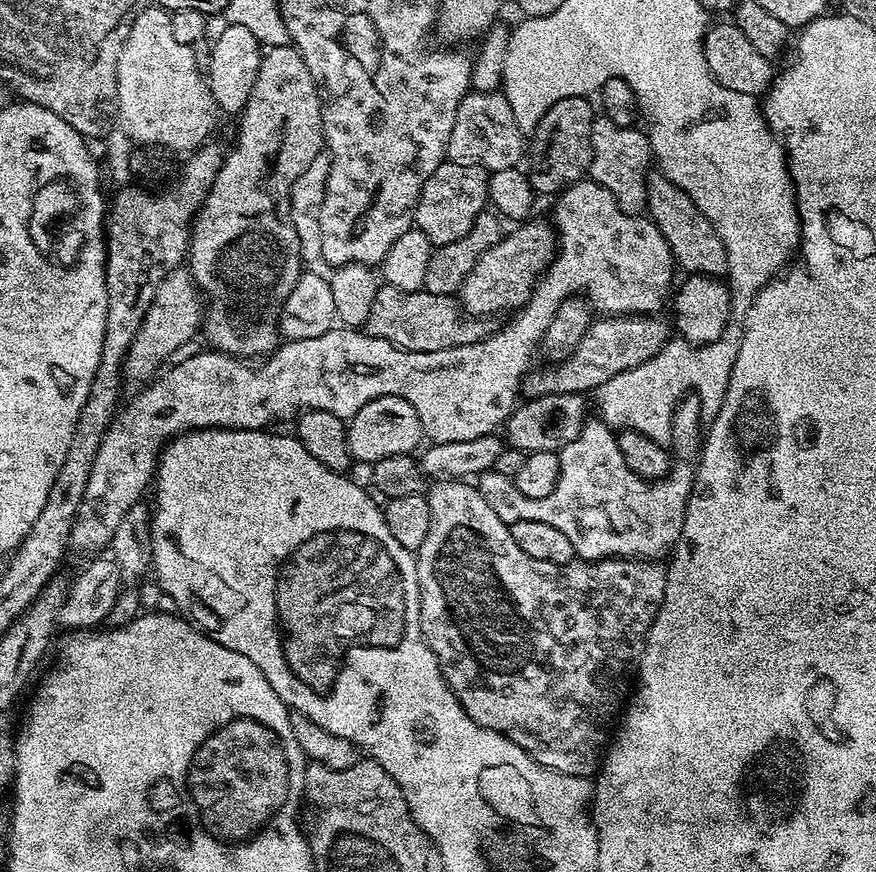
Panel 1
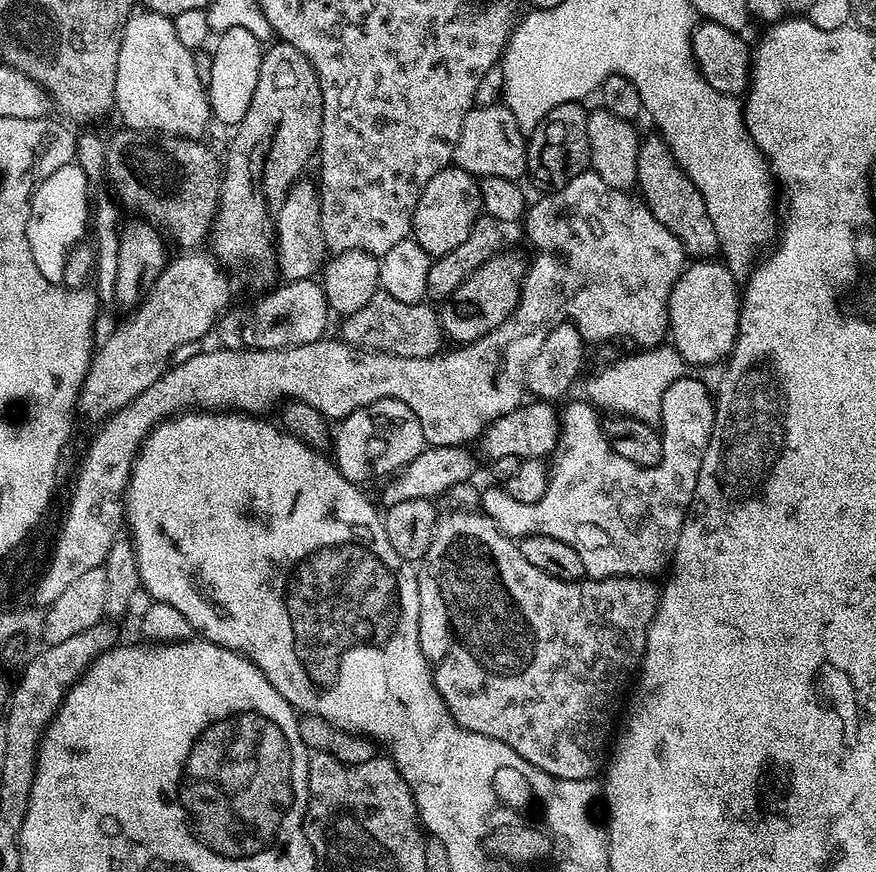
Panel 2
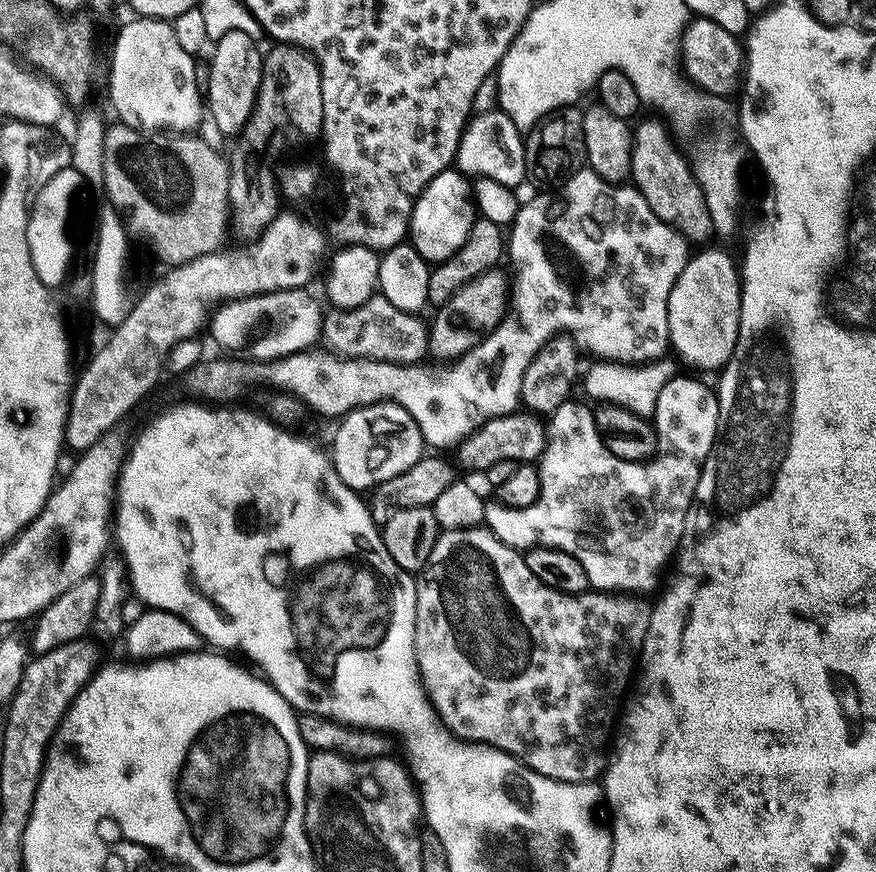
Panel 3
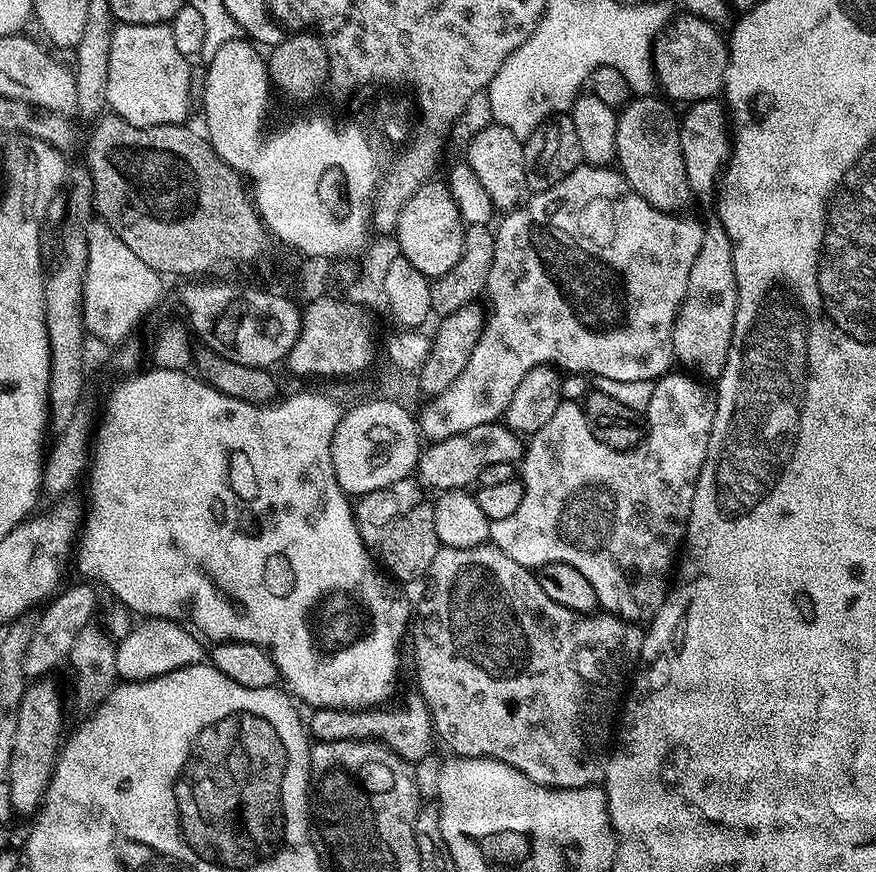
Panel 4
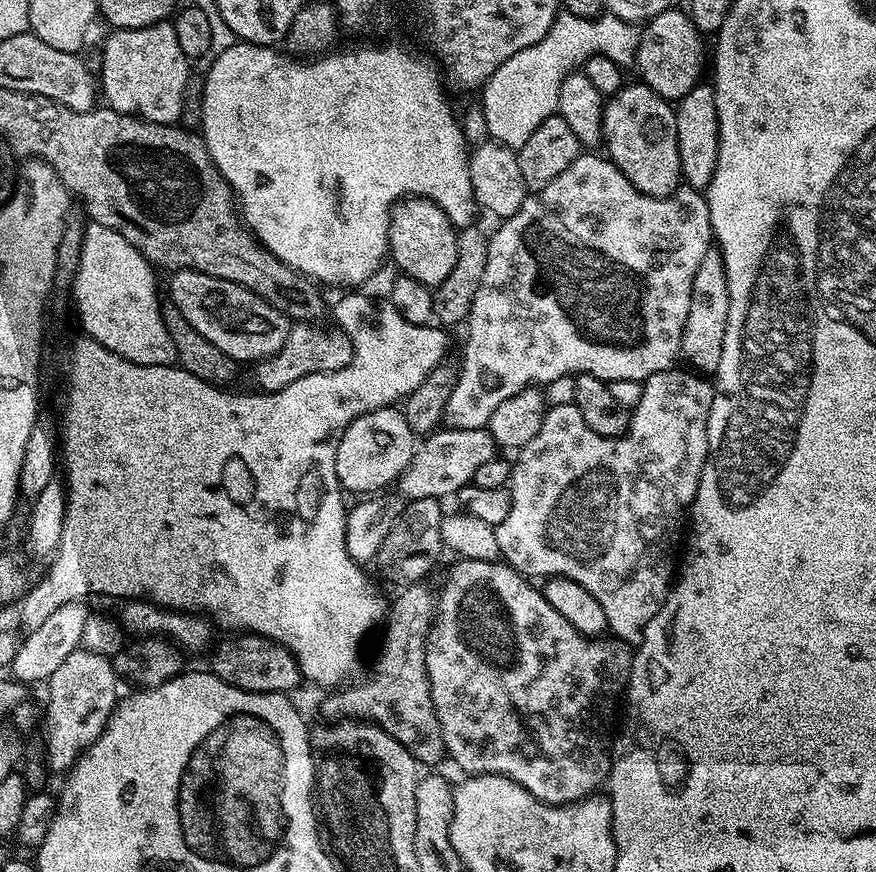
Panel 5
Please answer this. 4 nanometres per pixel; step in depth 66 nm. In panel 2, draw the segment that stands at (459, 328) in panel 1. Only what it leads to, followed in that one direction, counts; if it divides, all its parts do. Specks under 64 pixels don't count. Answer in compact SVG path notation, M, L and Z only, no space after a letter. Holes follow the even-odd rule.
M379 290L370 302L349 316L343 317L339 339L357 350L388 352L392 356L406 358L426 358L437 355L445 343L444 329L440 326L439 311L428 302L407 304L392 297L388 292Z

